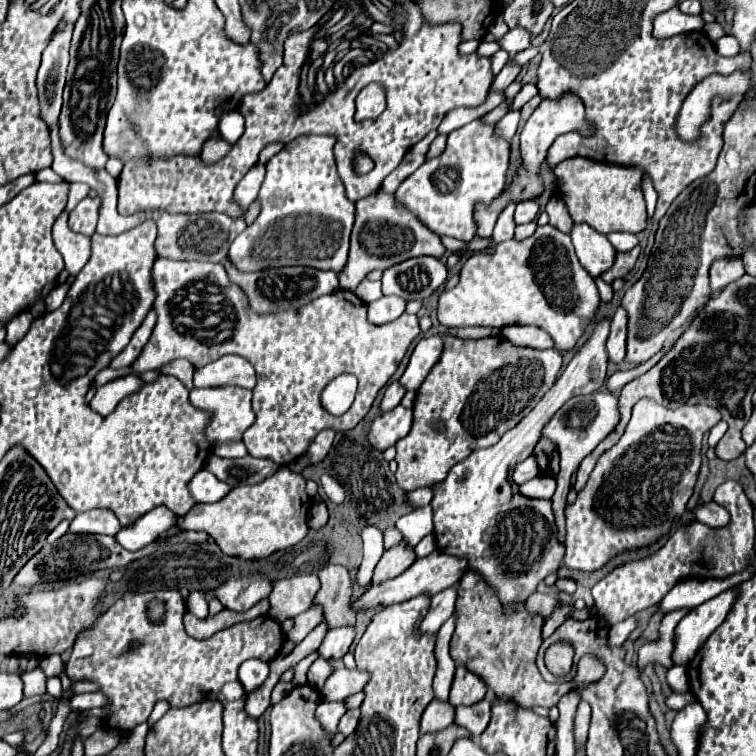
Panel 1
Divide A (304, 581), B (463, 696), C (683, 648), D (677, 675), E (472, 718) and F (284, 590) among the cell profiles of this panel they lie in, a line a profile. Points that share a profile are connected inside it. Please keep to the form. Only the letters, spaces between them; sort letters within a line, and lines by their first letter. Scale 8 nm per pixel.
A F
B
C
D
E

